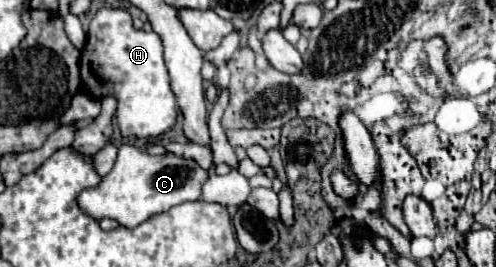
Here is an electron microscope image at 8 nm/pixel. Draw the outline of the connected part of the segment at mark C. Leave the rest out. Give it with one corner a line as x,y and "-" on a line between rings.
123,144
117,152
113,170
103,176
97,186
85,188
77,196
77,204
97,222
103,218
113,218
125,228
135,228
149,216
167,212
181,202
201,200
201,186
205,180
207,170
203,170
199,164
193,164
193,160
179,158
171,152
165,156
151,156
135,146

